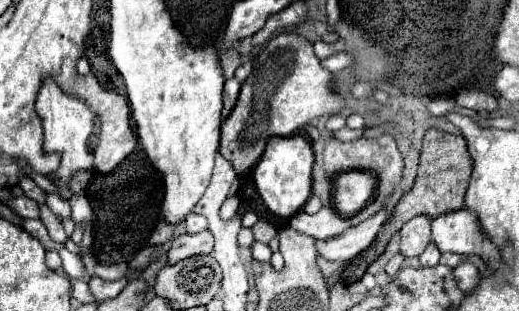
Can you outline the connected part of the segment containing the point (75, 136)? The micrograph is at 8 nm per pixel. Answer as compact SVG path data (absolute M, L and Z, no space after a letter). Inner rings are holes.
M50 76L44 78L44 84L38 90L36 112L42 118L42 126L44 126L44 152L60 152L62 156L60 166L56 172L52 172L50 180L56 184L60 198L68 200L72 196L72 188L70 188L72 176L80 170L92 172L94 156L88 150L88 138L94 132L94 114L84 100L66 94Z

